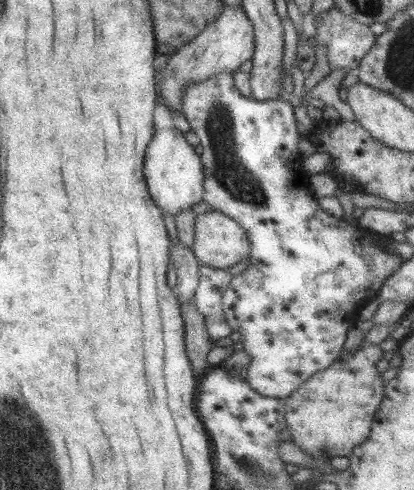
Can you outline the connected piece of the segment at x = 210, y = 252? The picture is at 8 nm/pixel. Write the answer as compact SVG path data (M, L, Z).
M211 211L195 217L193 252L197 259L214 268L228 269L251 255L248 235L240 224Z

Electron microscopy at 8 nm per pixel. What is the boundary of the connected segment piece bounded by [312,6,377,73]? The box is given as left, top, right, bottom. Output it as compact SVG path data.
M336 6L318 14L318 18L320 23L316 27L317 34L312 44L326 46L330 73L336 68L345 69L347 73L357 68L375 45L377 36L368 25L344 15Z

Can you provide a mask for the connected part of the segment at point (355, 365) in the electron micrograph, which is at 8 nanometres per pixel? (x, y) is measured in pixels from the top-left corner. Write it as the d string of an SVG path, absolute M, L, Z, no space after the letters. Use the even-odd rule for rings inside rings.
M366 342L359 345L356 353L344 350L338 360L313 374L285 398L286 430L292 435L292 442L296 442L300 450L304 448L313 462L324 464L334 456L349 458L352 448L370 436L372 420L384 398L382 373L376 369L376 363L383 359L382 354L384 351L379 345Z

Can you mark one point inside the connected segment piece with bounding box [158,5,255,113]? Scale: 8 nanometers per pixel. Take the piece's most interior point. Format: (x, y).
(225, 44)

